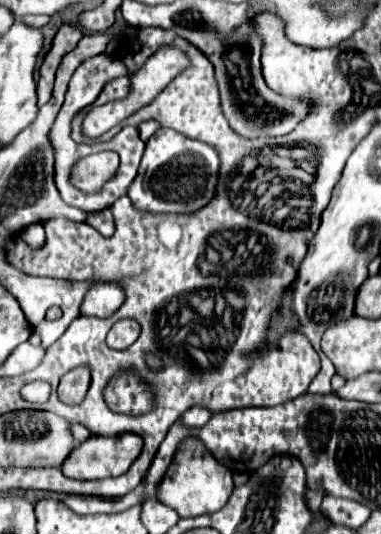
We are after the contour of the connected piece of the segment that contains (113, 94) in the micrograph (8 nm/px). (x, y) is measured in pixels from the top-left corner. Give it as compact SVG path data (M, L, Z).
M120 76L118 80L112 80L112 84L108 82L104 86L100 98L92 106L106 104L106 102L112 102L112 100L122 100L122 98L126 98L126 76Z

